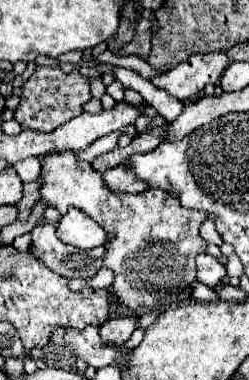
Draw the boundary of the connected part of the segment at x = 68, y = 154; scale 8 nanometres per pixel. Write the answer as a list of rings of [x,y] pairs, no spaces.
[[[64,151],[60,155],[50,155],[42,163],[42,201],[56,207],[60,213],[66,213],[68,207],[82,209],[90,215],[100,227],[106,231],[106,255],[104,267],[116,273],[112,293],[122,309],[132,313],[142,311],[142,307],[150,307],[150,311],[164,311],[174,305],[184,305],[192,299],[192,287],[196,281],[196,255],[206,251],[206,241],[200,239],[198,229],[206,219],[206,213],[184,209],[178,197],[164,189],[148,189],[144,193],[120,193],[112,191],[102,175],[90,167],[90,163],[76,159],[72,151]]]

